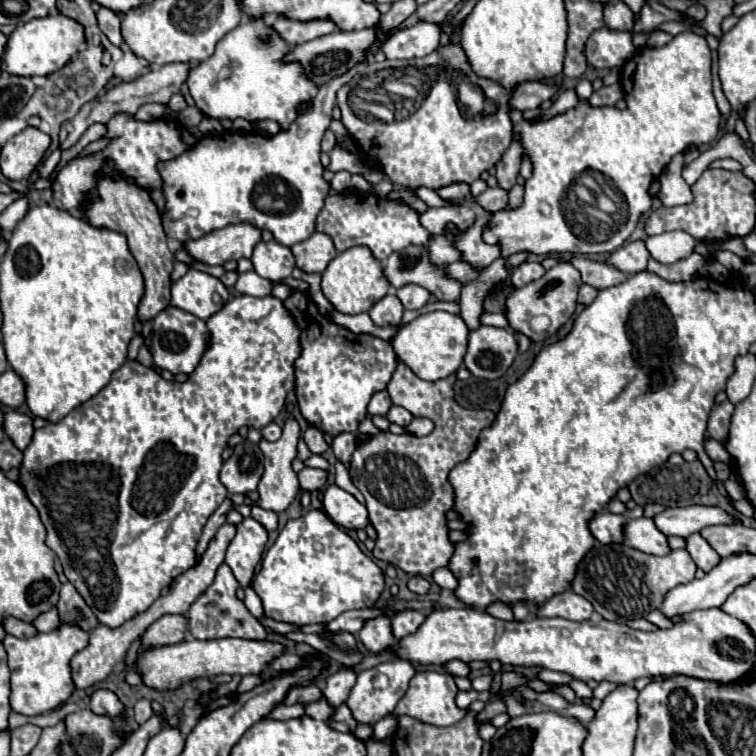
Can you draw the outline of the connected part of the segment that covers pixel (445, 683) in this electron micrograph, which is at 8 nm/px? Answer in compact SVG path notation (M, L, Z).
M434 670L416 672L416 676L410 680L408 692L404 694L404 698L394 708L394 714L396 716L408 714L408 716L412 716L412 718L416 718L420 722L428 722L428 724L434 724L434 726L450 726L450 724L456 724L466 714L466 710L460 710L454 704L456 692L458 692L458 688L456 688L452 676L440 674L440 672L434 672Z

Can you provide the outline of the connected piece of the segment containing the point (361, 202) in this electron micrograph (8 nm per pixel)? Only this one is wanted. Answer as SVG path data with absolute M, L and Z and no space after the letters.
M354 190L328 194L320 214L316 216L316 230L332 238L338 254L354 246L366 246L378 262L384 262L396 250L410 244L426 244L432 238L432 234L420 226L420 214L404 200L378 198L372 192Z

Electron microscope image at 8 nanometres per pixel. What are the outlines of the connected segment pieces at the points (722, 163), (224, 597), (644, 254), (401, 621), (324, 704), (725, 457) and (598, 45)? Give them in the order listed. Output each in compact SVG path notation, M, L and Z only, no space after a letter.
M720 158L720 160L714 160L708 168L722 168L722 170L732 170L732 172L740 172L740 170L742 170L740 162L732 160L732 158Z
M220 564L216 570L216 578L212 586L206 588L206 592L200 594L200 598L190 606L188 620L190 620L190 634L198 640L208 638L242 638L242 640L266 640L268 632L266 628L246 610L246 606L236 598L238 582L228 568L228 564Z
M636 240L636 242L628 242L626 246L612 252L608 258L608 264L612 264L614 268L618 268L626 274L636 274L640 270L646 270L648 258L650 258L650 254L646 250L644 240Z
M402 610L392 616L392 632L396 640L402 640L410 634L414 634L424 624L424 614L418 610Z
M320 698L320 700L310 702L310 704L306 706L306 714L308 714L310 718L314 718L314 720L330 720L334 712L336 712L336 708L330 706L326 698Z
M706 438L703 445L707 455L713 462L724 462L727 464L733 462L733 458L726 452L724 447L713 438Z
M602 26L594 30L586 42L586 58L596 68L614 68L622 66L628 58L636 54L630 32L608 30Z

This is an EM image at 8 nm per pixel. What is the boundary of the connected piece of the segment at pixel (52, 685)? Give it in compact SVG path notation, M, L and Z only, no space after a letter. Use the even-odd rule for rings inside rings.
M60 624L60 628L56 628L56 632L36 634L32 638L24 638L24 640L6 634L2 644L6 648L8 668L12 672L10 706L14 712L20 712L26 716L38 716L38 714L58 708L62 702L66 702L70 698L70 694L74 692L74 684L70 678L70 660L76 652L80 652L88 646L86 630L80 630L80 626Z

